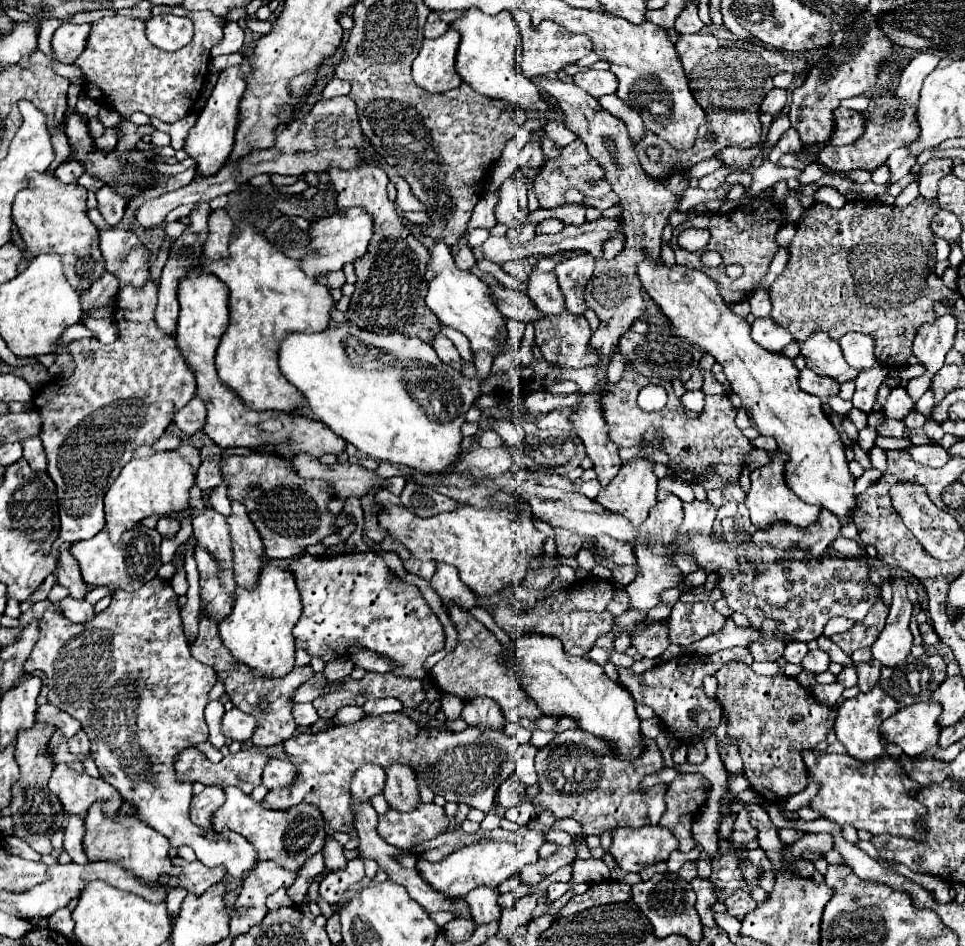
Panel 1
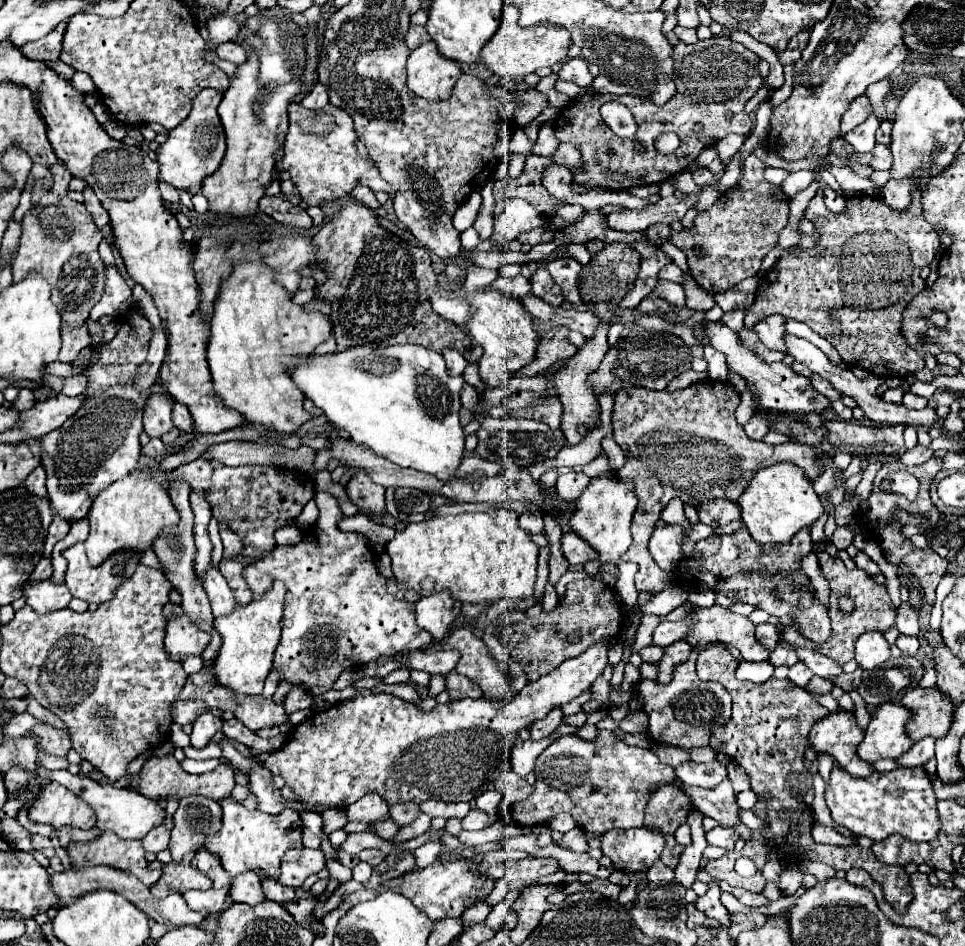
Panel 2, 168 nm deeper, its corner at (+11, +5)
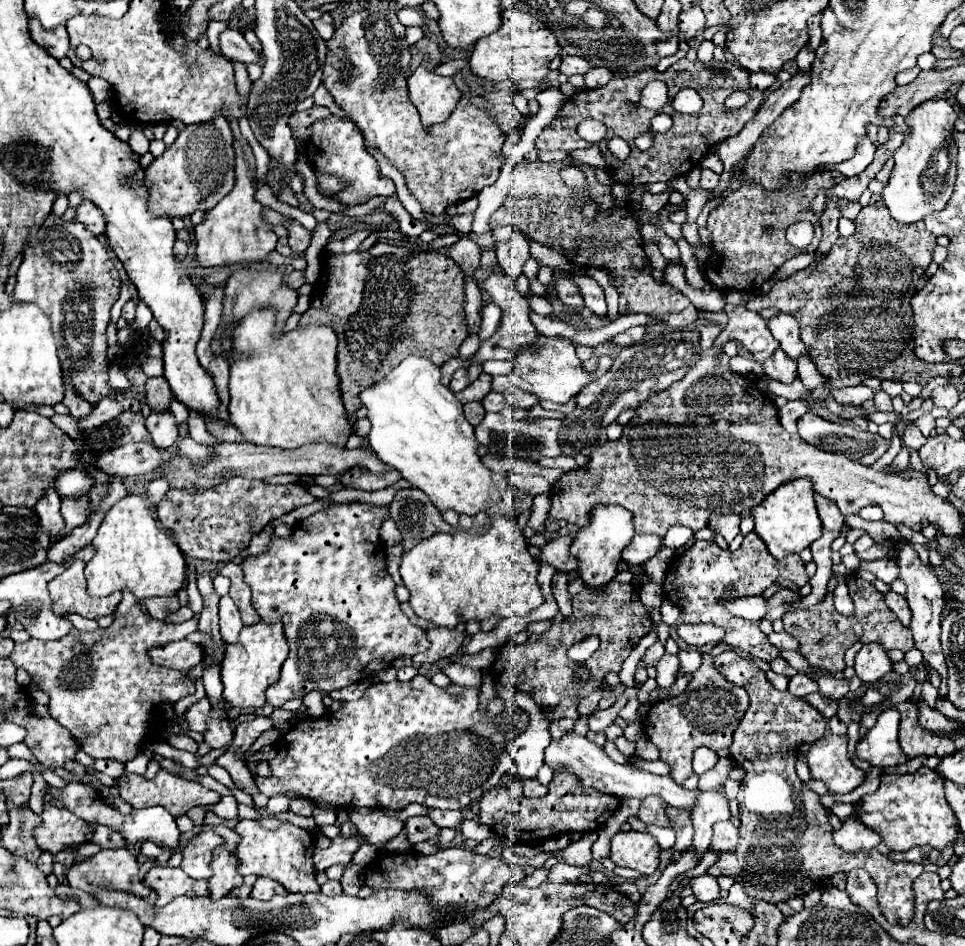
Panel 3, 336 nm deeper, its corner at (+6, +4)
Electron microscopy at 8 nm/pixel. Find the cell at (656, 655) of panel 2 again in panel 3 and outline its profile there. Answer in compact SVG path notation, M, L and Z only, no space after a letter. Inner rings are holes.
M666 653L666 655L656 663L656 673L658 673L658 677L656 677L658 689L668 689L668 687L676 681L676 677L678 677L678 673L680 673L678 655Z

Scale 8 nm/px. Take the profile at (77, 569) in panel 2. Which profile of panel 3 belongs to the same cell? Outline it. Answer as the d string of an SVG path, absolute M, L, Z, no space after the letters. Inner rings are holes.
M74 561L62 575L50 581L50 595L54 601L52 611L58 617L66 617L70 613L78 613L86 619L98 619L102 615L112 615L122 599L122 593L114 593L110 597L92 599L86 593L84 579L84 563Z

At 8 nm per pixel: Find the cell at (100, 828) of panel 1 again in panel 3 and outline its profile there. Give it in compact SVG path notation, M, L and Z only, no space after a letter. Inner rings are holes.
M102 849L100 853L92 855L90 859L82 861L82 863L74 863L70 867L70 871L66 873L66 879L68 879L70 887L78 887L78 889L82 889L86 893L92 893L92 889L98 889L98 887L104 887L104 889L110 887L110 889L116 889L116 891L132 893L136 897L144 897L150 905L156 901L156 893L152 889L148 889L140 881L140 877L138 877L138 861L136 861L136 857L132 855L130 849Z

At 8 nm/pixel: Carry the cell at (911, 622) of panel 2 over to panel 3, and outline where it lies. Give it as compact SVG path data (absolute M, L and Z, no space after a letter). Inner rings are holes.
M888 591L888 593L884 595L884 601L886 601L886 605L890 607L890 611L894 611L896 617L902 621L902 625L908 627L908 625L910 625L910 617L912 617L912 613L910 613L910 609L908 609L908 601L904 601L902 595L892 593L892 591Z

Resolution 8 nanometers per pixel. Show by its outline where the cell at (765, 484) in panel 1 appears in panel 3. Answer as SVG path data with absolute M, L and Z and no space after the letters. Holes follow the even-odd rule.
M800 479L800 481L788 481L780 485L774 493L770 493L760 505L756 505L750 515L756 521L754 531L764 539L768 551L776 559L784 559L788 555L800 553L802 549L810 547L822 533L820 517L816 513L816 503L814 503L814 489L812 481Z

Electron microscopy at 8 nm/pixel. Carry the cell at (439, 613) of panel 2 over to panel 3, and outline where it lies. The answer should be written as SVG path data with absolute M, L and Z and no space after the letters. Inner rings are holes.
M464 623L456 625L454 629L444 629L444 627L434 627L426 633L428 641L430 641L430 649L412 657L414 663L438 663L446 657L452 657L458 653L458 649L462 647L464 639L466 639L466 631L464 631Z

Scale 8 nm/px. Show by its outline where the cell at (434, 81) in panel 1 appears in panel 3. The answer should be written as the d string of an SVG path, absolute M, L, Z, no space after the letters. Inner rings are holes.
M424 63L408 77L408 91L424 129L446 121L462 97L452 77L440 77L434 71L428 71Z

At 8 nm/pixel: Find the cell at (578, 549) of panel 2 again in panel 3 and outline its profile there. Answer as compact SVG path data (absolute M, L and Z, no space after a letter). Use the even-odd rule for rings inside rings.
M560 537L554 541L548 541L542 549L540 549L540 563L550 563L552 567L556 567L556 571L576 571L578 561L574 557L570 557L570 537Z

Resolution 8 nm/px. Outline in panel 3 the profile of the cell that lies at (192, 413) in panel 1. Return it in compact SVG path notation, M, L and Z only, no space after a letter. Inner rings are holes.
M190 417L188 419L188 431L190 431L190 437L200 443L200 445L208 445L208 441L216 441L208 431L206 431L206 425L200 417Z

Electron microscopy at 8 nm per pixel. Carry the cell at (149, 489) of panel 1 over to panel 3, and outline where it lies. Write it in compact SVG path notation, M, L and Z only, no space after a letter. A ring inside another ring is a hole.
M128 495L106 513L98 529L98 535L94 537L94 547L96 547L96 555L86 565L86 583L88 583L90 597L108 597L114 591L128 589L130 593L134 593L138 601L142 601L150 597L172 597L184 585L186 579L184 555L180 553L172 535L166 529L162 529L160 523L152 517L150 501L144 495Z

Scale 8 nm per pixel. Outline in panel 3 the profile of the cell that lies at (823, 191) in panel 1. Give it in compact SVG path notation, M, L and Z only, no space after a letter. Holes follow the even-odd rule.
M840 199L840 201L838 201L838 207L840 207L842 215L844 215L846 219L852 219L852 221L858 217L858 213L860 213L860 209L862 209L860 203L850 203L850 201L846 201L846 199Z

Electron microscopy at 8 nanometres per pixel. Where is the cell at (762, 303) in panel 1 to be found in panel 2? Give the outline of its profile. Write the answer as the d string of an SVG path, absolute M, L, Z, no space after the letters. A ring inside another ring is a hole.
M743 308L743 310L733 310L733 312L723 314L721 322L725 322L727 326L731 326L735 332L741 332L741 330L743 330L743 318L745 318L745 314L747 314L747 308Z

